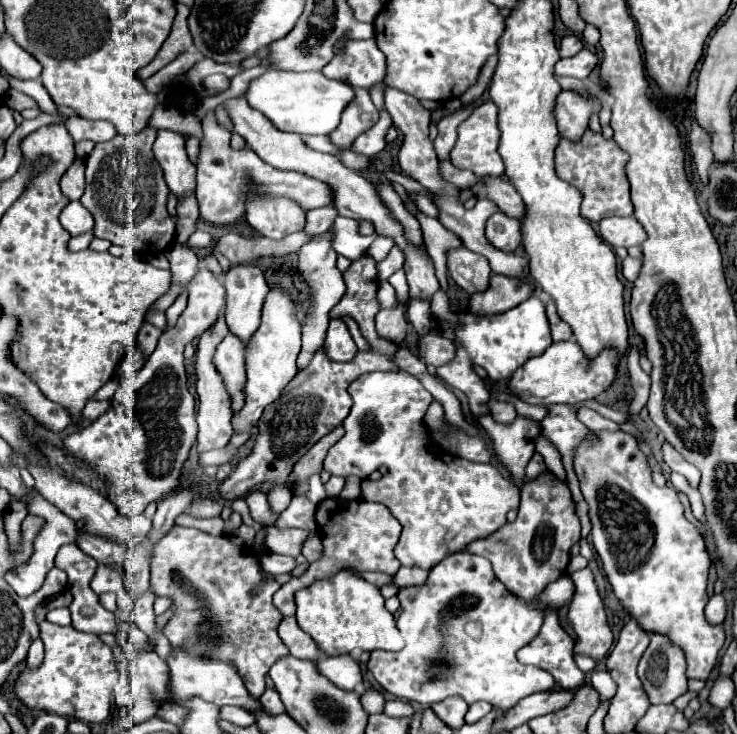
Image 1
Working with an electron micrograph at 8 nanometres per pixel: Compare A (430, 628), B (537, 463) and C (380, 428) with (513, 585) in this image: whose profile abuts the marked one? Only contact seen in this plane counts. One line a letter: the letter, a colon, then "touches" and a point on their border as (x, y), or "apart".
A: touches (503, 583)
B: touches (537, 476)
C: touches (487, 536)

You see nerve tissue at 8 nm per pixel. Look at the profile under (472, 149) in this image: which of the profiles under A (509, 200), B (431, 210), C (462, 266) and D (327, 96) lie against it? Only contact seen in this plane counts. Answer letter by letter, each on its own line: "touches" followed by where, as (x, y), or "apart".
A: touches (491, 176)
B: apart
C: apart
D: apart

